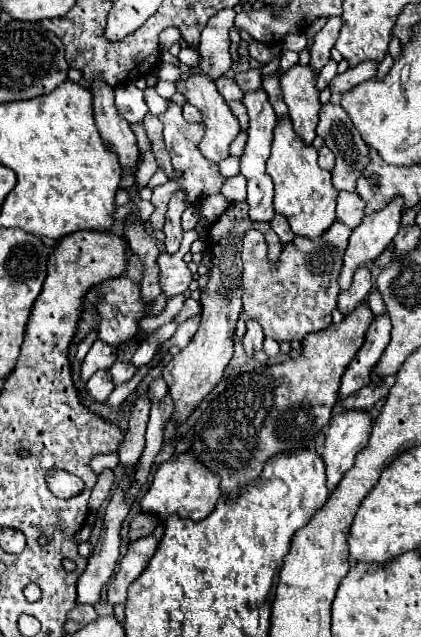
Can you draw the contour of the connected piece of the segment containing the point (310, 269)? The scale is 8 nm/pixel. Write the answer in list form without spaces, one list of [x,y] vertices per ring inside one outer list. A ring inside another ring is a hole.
[[[336,221],[324,235],[320,235],[318,239],[306,239],[306,237],[296,237],[292,245],[288,245],[286,249],[282,249],[280,255],[280,263],[278,267],[272,267],[266,259],[266,243],[264,243],[264,235],[260,231],[248,231],[242,239],[242,283],[244,283],[244,311],[248,317],[256,319],[262,329],[264,335],[274,339],[274,341],[302,341],[308,333],[316,333],[326,329],[332,323],[332,311],[338,305],[338,293],[340,287],[336,283],[338,273],[342,269],[342,255],[346,251],[348,245],[348,237],[350,237],[352,229],[346,227],[344,223]]]

